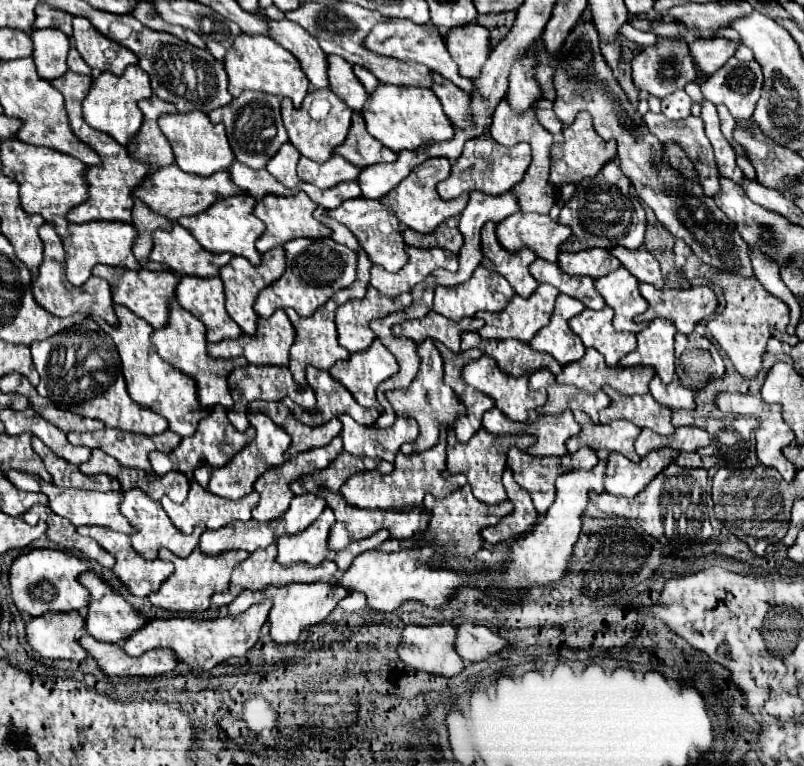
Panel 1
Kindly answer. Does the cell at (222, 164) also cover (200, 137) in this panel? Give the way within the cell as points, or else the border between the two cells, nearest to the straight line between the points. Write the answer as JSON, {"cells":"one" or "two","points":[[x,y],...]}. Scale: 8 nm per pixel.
{"cells":"one","points":[[204,157]]}

